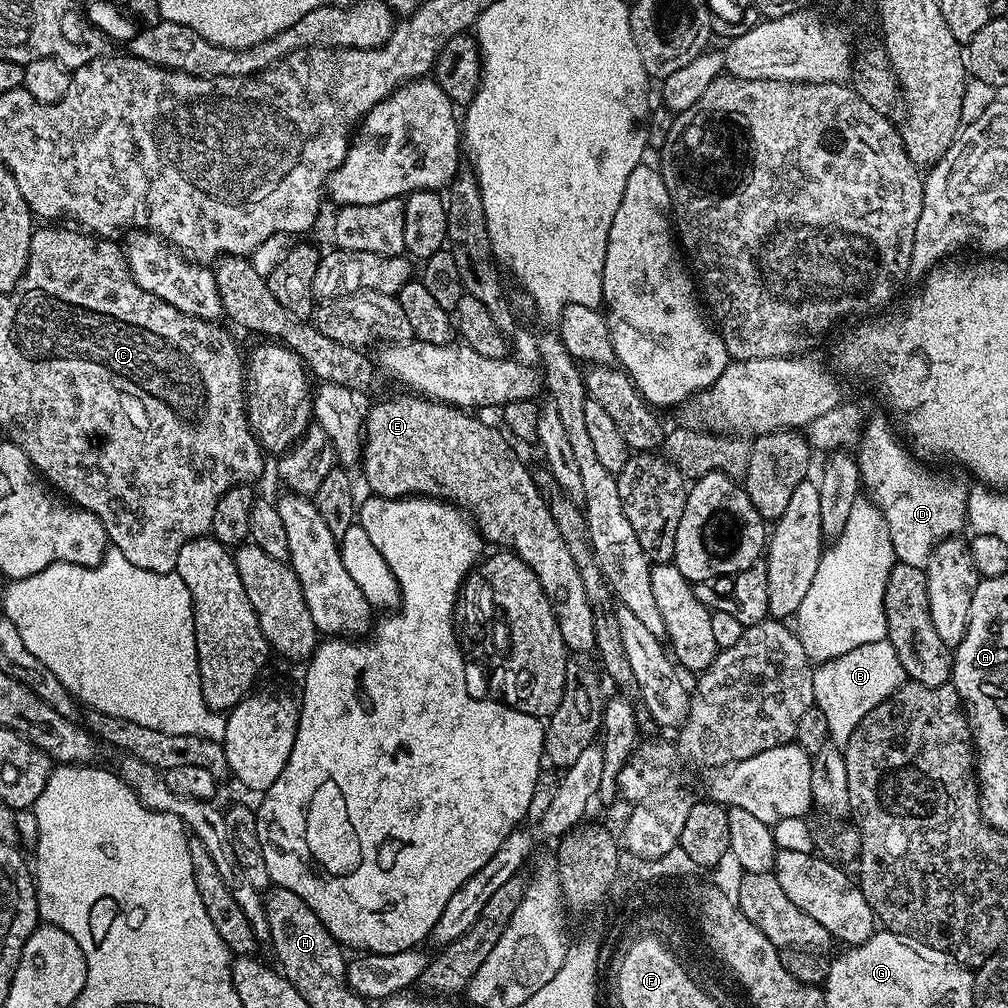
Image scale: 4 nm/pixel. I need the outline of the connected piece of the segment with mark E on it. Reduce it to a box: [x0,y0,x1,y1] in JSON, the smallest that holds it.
[362,394,596,654]

